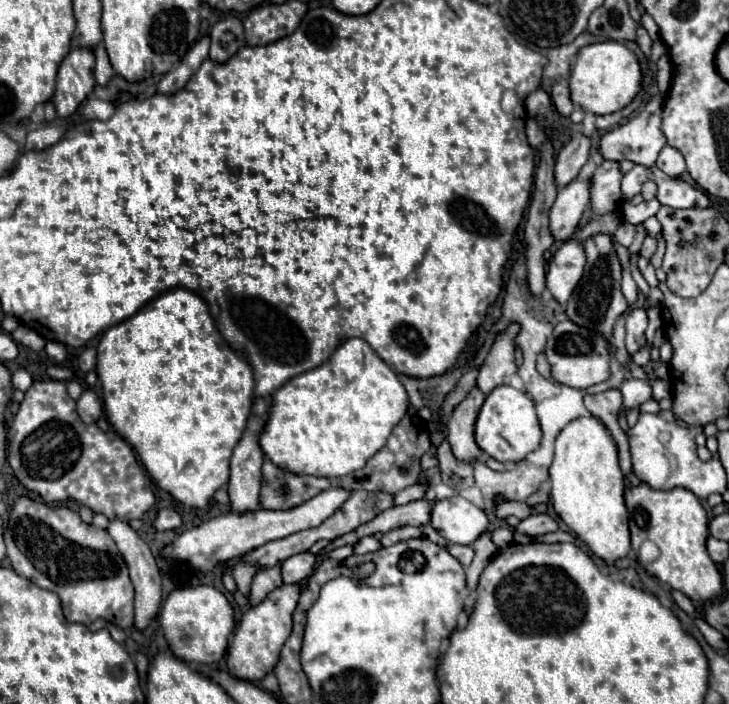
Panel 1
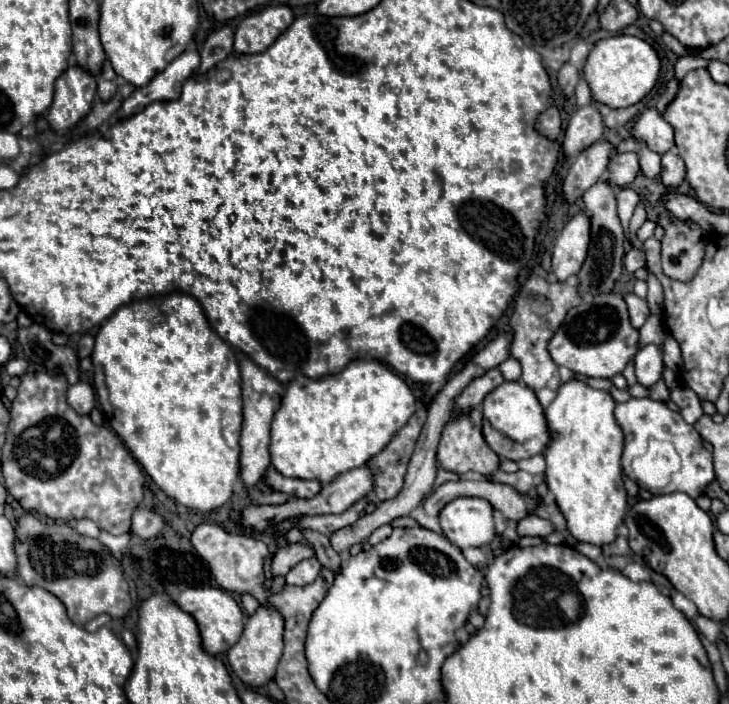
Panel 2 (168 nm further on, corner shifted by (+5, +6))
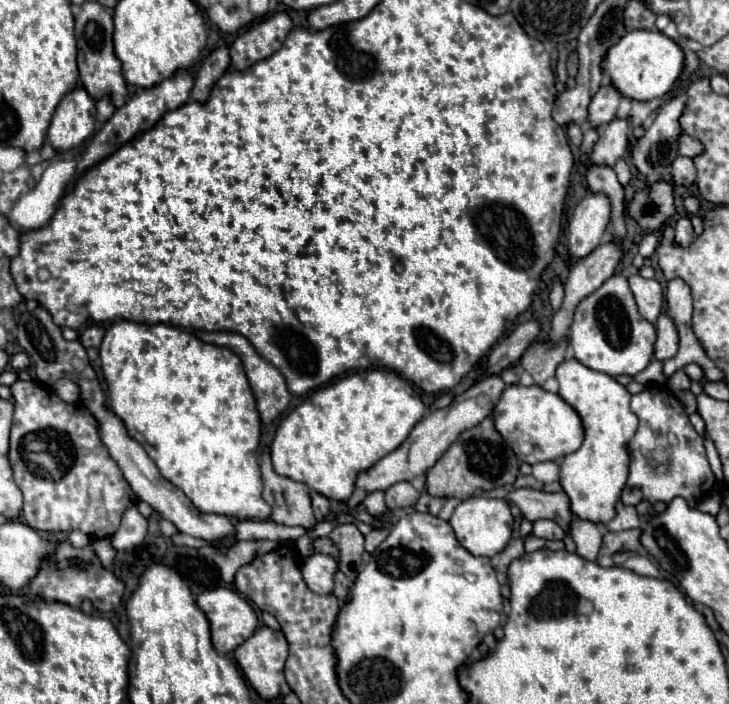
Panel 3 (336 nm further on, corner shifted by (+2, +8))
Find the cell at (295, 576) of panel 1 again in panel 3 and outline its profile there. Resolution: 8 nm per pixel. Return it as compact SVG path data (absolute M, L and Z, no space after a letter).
M314 553L302 565L302 575L306 585L318 593L328 595L334 591L334 575L336 575L336 559L326 553Z

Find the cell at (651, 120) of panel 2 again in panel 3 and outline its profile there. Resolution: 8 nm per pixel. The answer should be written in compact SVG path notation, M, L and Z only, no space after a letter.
M682 135L680 137L680 155L698 157L702 151L704 151L704 145L698 139L694 139L690 135Z

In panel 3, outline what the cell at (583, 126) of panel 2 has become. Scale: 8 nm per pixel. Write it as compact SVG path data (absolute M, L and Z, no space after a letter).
M612 83L600 87L600 91L592 97L592 103L588 107L590 125L600 127L606 121L612 121L616 117L616 109L618 109L620 101L622 101L622 95Z

